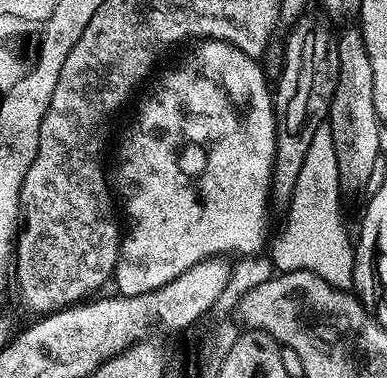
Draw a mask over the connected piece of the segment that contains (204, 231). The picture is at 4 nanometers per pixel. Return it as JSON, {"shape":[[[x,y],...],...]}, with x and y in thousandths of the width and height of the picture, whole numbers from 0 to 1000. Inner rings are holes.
{"shape":[[[535,103],[506,116],[512,122],[501,130],[501,135],[488,135],[478,148],[470,151],[468,159],[460,161],[457,177],[437,177],[426,190],[419,193],[416,201],[408,204],[406,212],[398,206],[393,212],[395,233],[388,235],[385,243],[377,246],[375,254],[364,262],[364,275],[354,283],[354,307],[344,315],[344,328],[333,336],[333,349],[326,352],[323,360],[313,368],[313,392],[302,399],[302,434],[295,437],[292,452],[287,442],[287,474],[297,487],[300,513],[307,519],[313,513],[313,526],[323,534],[323,569],[333,577],[333,603],[326,598],[320,603],[315,627],[313,627],[313,664],[302,672],[302,698],[297,701],[297,712],[292,714],[289,746],[295,751],[302,749],[302,762],[297,762],[300,778],[326,780],[328,786],[349,786],[351,780],[367,780],[370,775],[390,775],[401,765],[411,765],[421,754],[432,754],[444,743],[452,733],[463,733],[463,722],[473,722],[483,712],[494,712],[494,701],[504,701],[519,685],[537,685],[553,675],[571,675],[581,669],[581,661],[594,653],[597,661],[612,664],[610,672],[615,677],[638,677],[638,675],[661,675],[667,667],[677,661],[674,651],[685,643],[685,545],[693,550],[700,537],[700,508],[695,500],[695,466],[705,450],[705,407],[711,405],[711,362],[716,360],[716,312],[711,310],[711,299],[705,296],[705,254],[708,243],[700,238],[700,220],[685,212],[685,198],[674,190],[674,167],[661,156],[651,156],[646,146],[638,140],[628,140],[618,132],[607,119],[597,119],[594,114],[579,114],[574,103]],[[581,429],[592,429],[584,437],[581,452],[581,474],[530,474],[537,463],[561,463],[571,452],[571,439],[579,437]]]}

